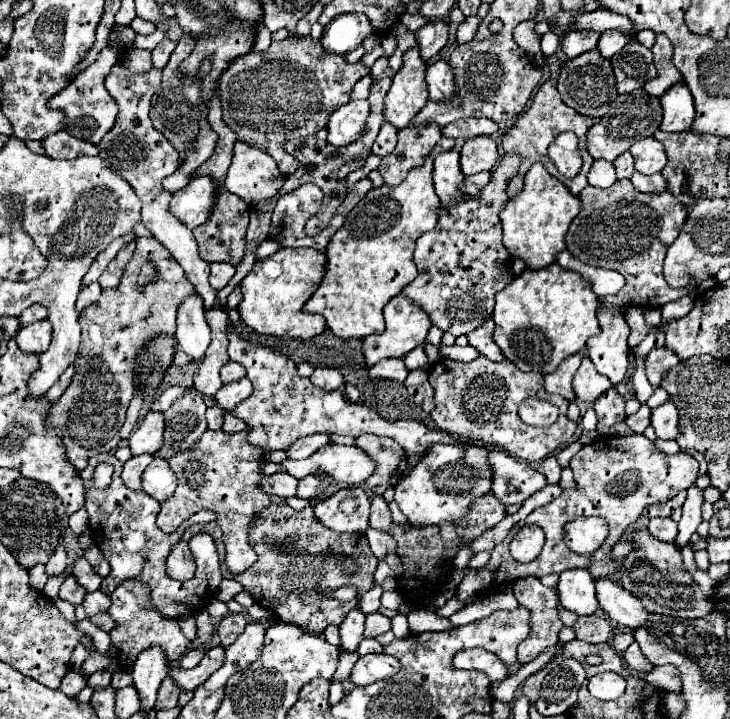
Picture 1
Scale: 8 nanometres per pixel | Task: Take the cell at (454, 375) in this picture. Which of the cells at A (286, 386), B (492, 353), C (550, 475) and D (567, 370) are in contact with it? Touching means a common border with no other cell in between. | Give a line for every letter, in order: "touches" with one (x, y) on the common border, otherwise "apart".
A: touches (450, 433)
B: touches (490, 360)
C: touches (544, 458)
D: touches (551, 393)

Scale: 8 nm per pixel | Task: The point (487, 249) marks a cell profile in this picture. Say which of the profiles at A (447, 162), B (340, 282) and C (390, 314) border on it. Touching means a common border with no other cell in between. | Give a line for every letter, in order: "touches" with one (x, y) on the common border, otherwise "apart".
A: touches (452, 201)
B: touches (415, 247)
C: touches (420, 306)

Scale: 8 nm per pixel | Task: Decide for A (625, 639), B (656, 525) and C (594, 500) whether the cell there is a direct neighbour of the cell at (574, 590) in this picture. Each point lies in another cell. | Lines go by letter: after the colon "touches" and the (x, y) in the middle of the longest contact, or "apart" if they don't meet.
A: apart
B: apart
C: touches (580, 568)

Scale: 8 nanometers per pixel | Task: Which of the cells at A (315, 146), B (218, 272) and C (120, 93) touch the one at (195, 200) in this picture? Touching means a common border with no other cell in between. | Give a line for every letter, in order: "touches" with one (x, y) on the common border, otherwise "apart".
A: apart
B: apart
C: touches (176, 216)

